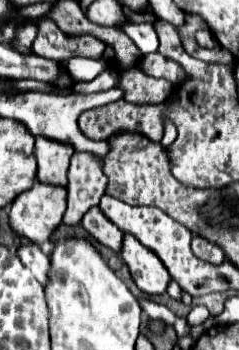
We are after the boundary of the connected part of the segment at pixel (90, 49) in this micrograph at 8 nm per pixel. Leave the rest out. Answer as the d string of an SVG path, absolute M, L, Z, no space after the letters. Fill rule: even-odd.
M39 16L37 38L31 44L31 52L43 58L57 60L57 62L67 62L73 56L99 60L105 52L105 44L89 34L65 36L65 32L61 32L53 24L53 20L49 20L47 16Z

